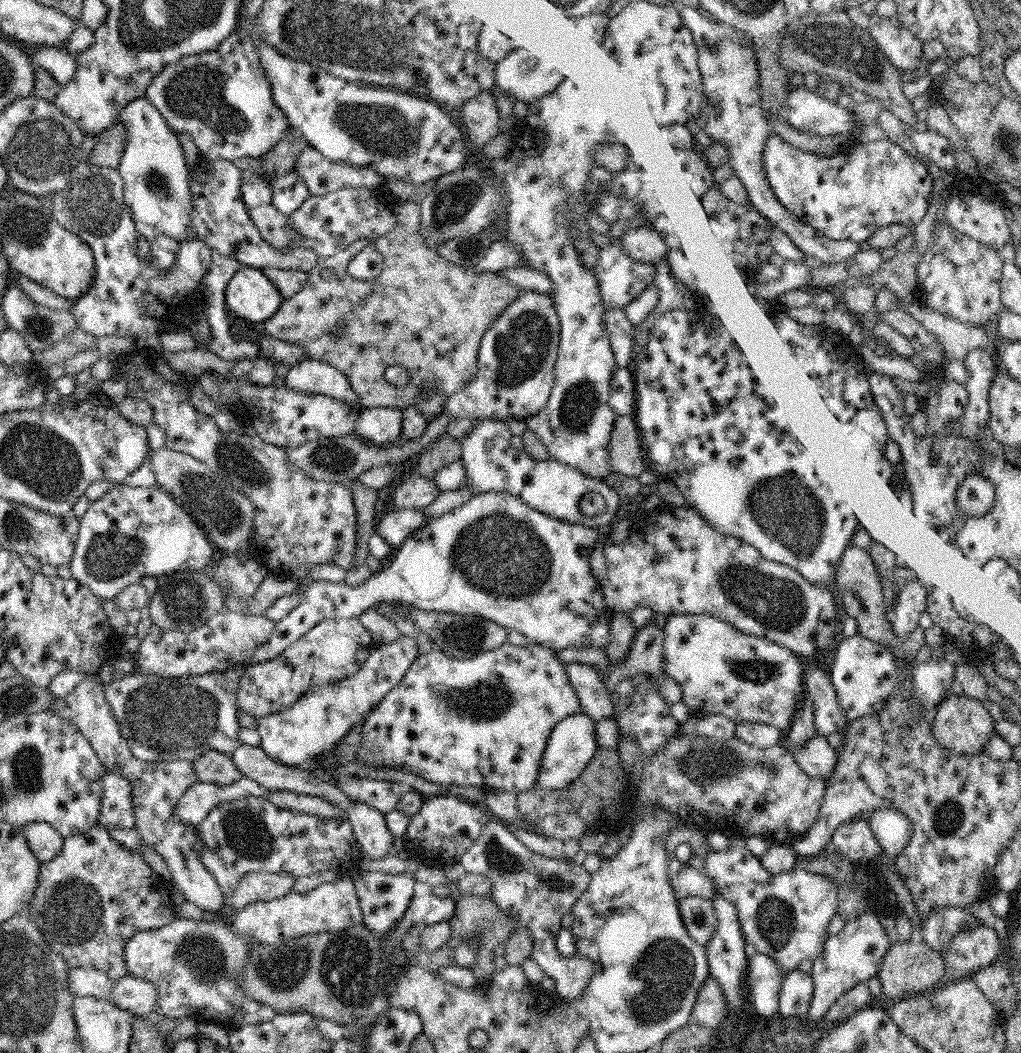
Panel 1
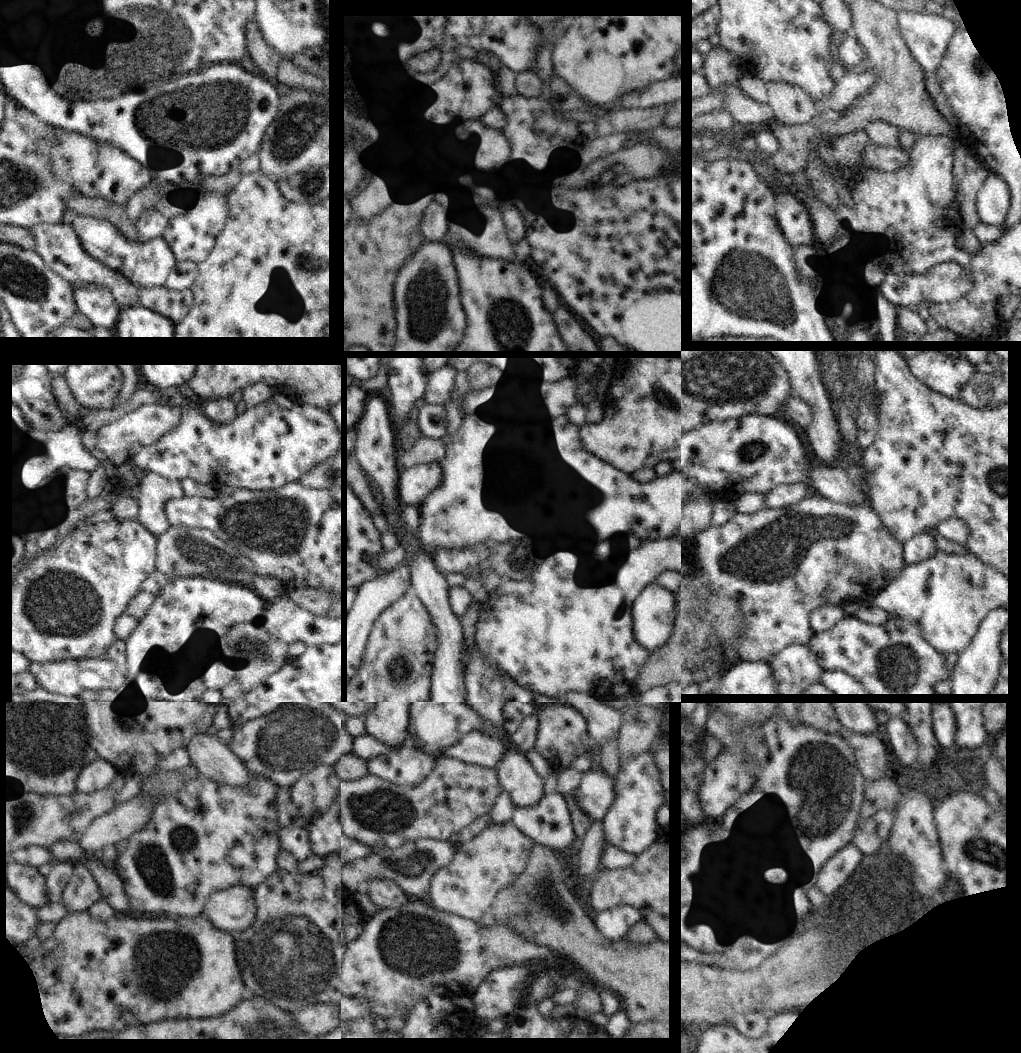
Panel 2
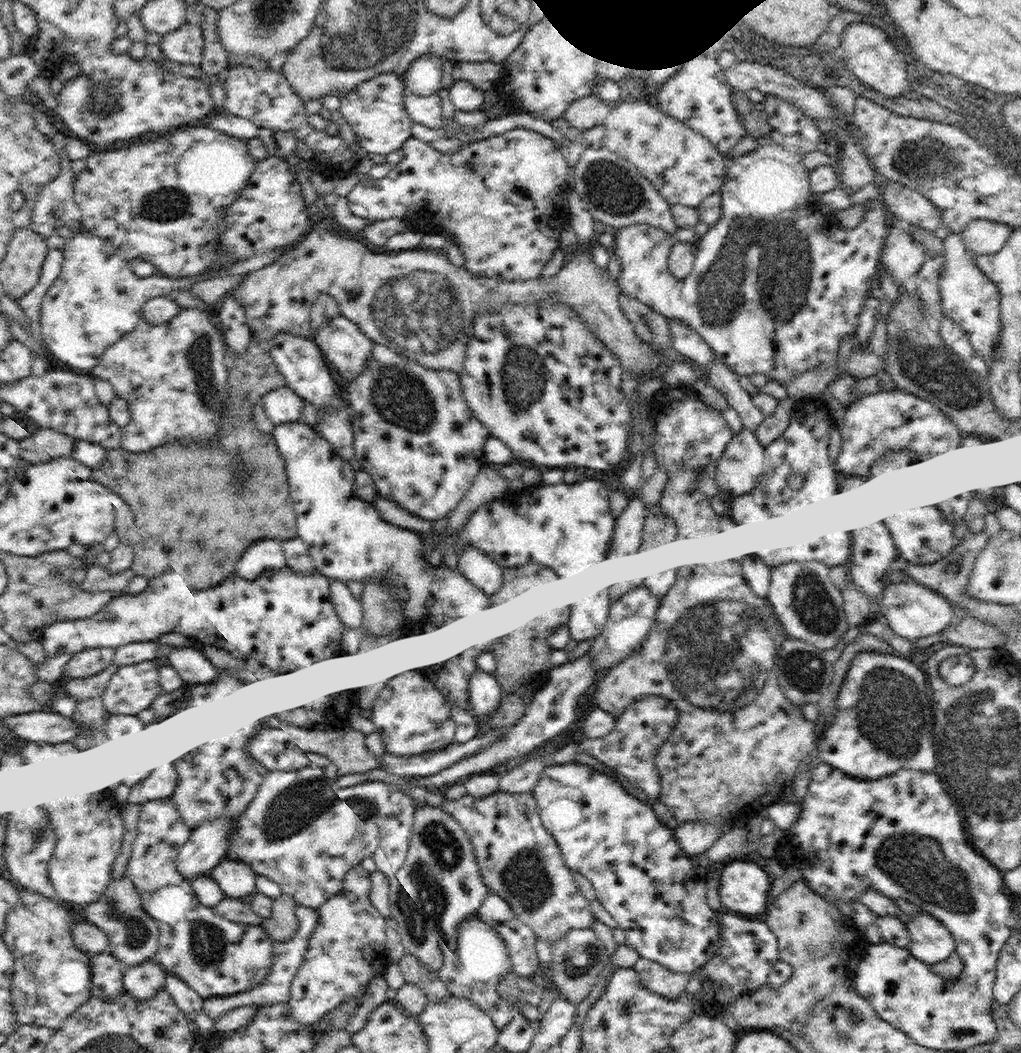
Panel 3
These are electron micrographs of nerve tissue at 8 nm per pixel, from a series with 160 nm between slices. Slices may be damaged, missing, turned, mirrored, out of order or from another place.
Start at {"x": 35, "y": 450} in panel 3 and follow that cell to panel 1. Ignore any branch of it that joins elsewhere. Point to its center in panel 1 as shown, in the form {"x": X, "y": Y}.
{"x": 699, "y": 918}

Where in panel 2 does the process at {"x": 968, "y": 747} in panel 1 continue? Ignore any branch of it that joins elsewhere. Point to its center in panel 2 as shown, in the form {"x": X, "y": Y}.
{"x": 984, "y": 391}

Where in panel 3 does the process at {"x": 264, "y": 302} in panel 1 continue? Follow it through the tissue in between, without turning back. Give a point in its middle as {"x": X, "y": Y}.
{"x": 745, "y": 888}

